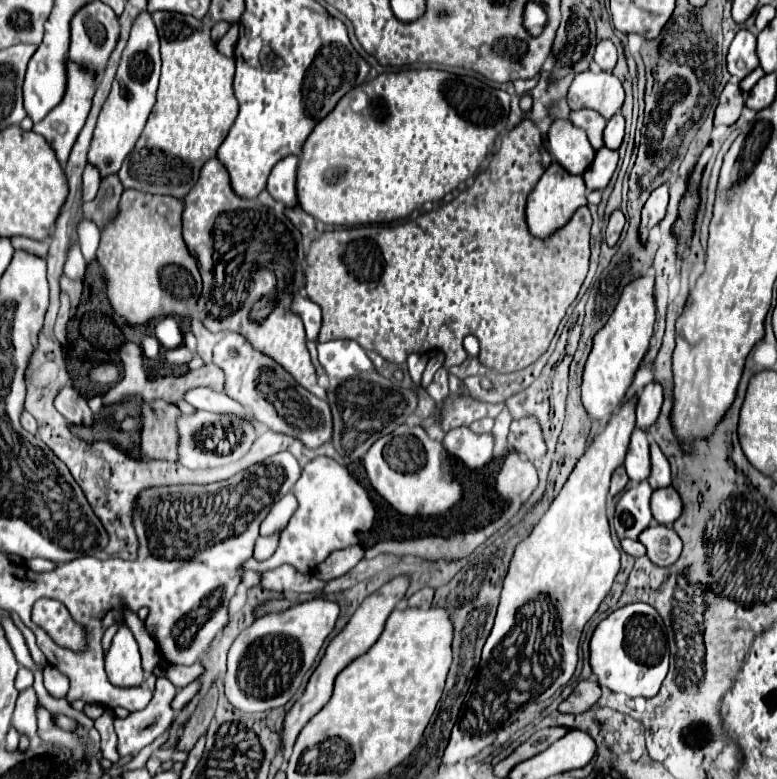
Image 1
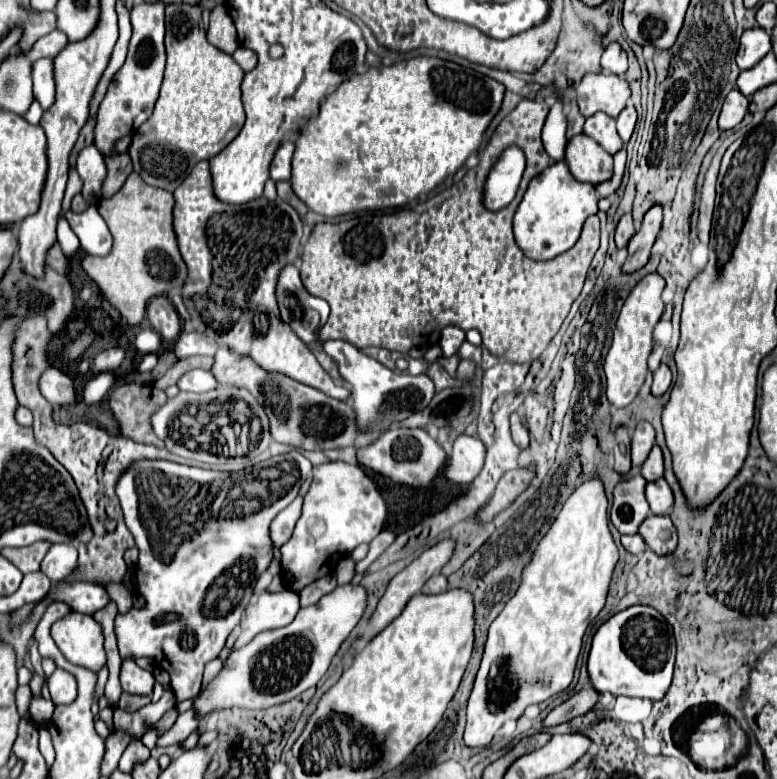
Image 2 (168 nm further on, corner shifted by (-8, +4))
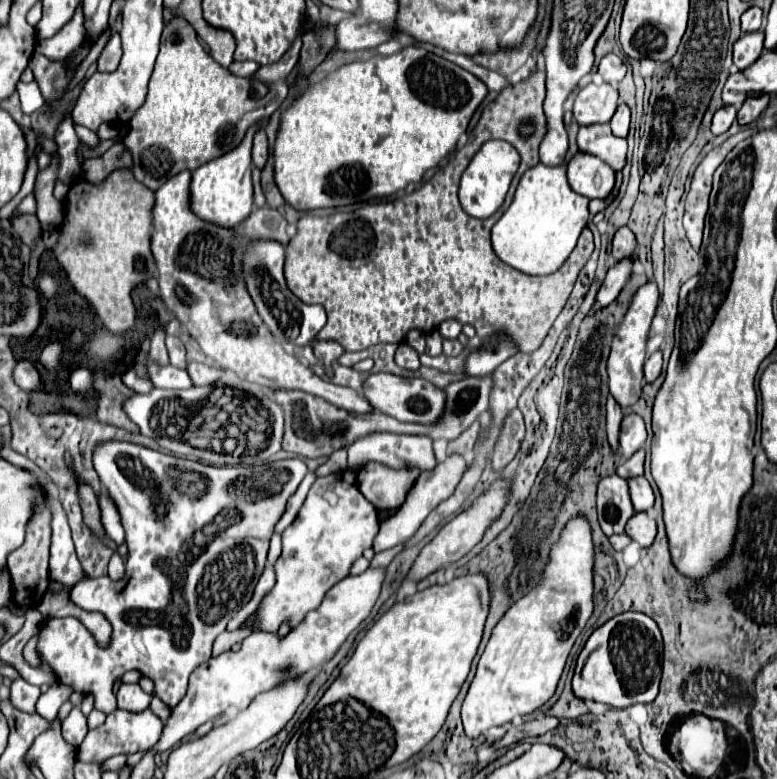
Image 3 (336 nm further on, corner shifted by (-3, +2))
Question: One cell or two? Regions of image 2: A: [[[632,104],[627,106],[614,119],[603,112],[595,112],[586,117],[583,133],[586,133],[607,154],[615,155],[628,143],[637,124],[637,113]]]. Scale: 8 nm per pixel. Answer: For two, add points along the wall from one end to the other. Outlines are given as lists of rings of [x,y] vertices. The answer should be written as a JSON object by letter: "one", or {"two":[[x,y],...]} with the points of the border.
{"A":{"two":[[615,119],[616,133],[624,144]]}}

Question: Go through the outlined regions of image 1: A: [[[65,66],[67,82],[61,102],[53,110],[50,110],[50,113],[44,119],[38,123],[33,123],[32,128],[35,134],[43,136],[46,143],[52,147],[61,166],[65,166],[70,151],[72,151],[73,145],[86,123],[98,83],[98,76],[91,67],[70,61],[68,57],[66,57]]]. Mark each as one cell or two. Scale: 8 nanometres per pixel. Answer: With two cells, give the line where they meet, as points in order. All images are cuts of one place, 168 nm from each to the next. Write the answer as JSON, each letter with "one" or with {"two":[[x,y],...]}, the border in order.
{"A":"one"}

